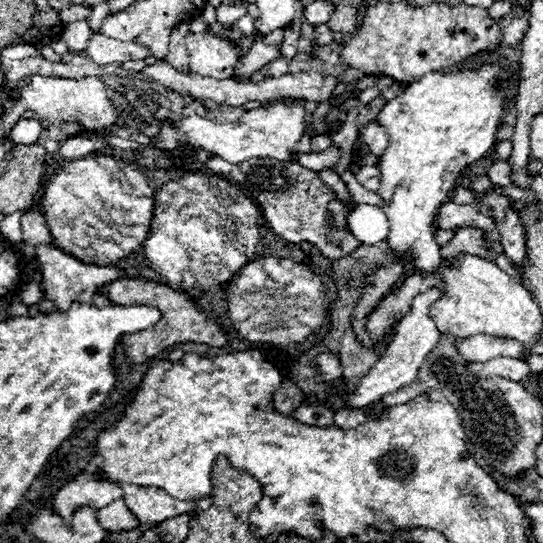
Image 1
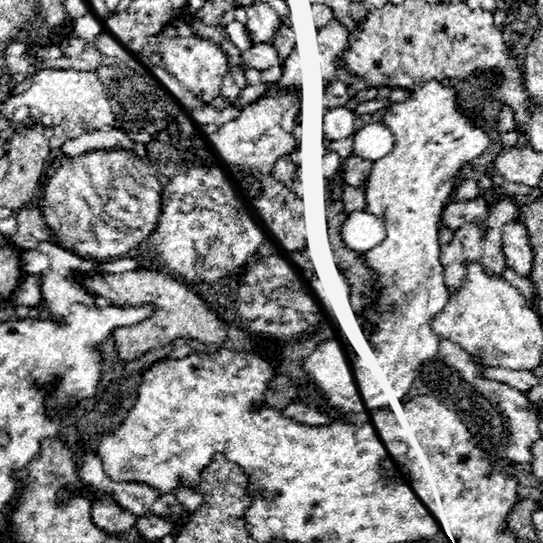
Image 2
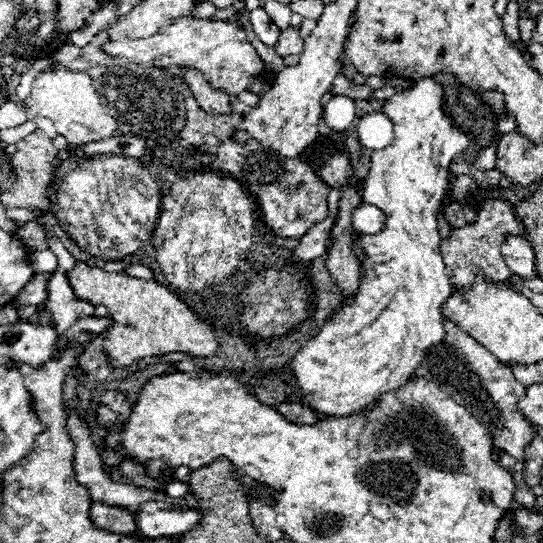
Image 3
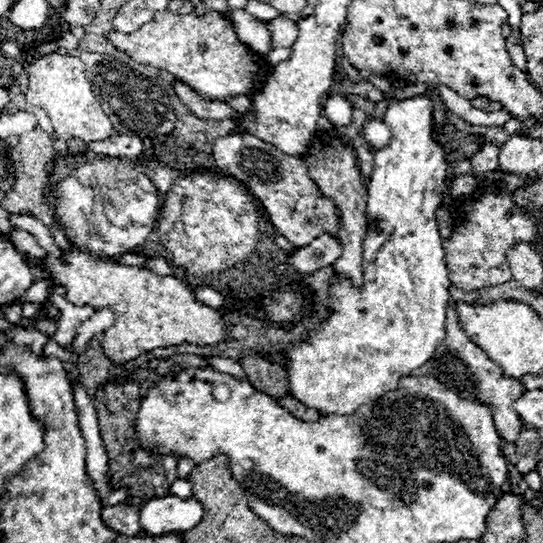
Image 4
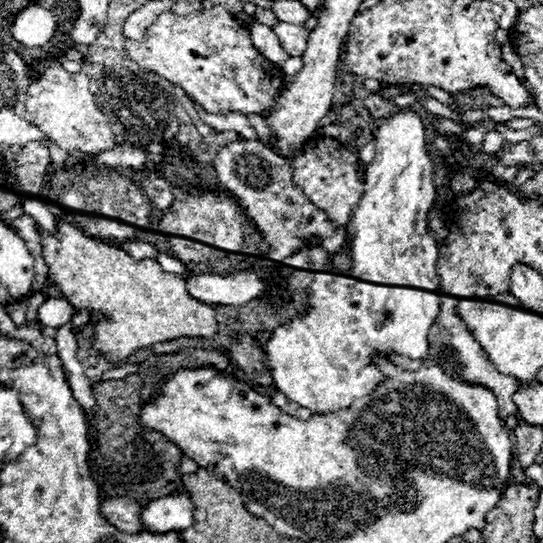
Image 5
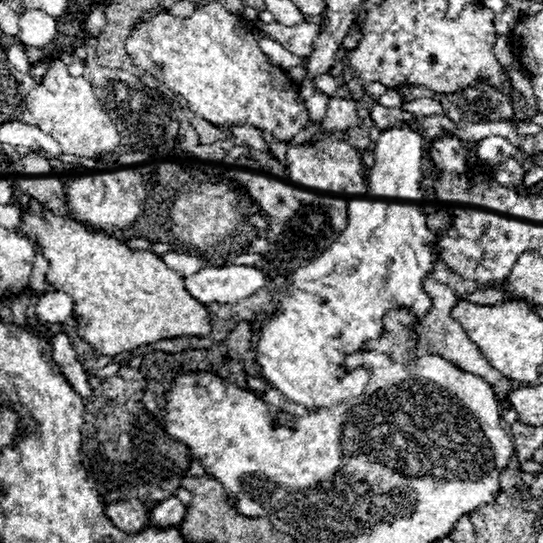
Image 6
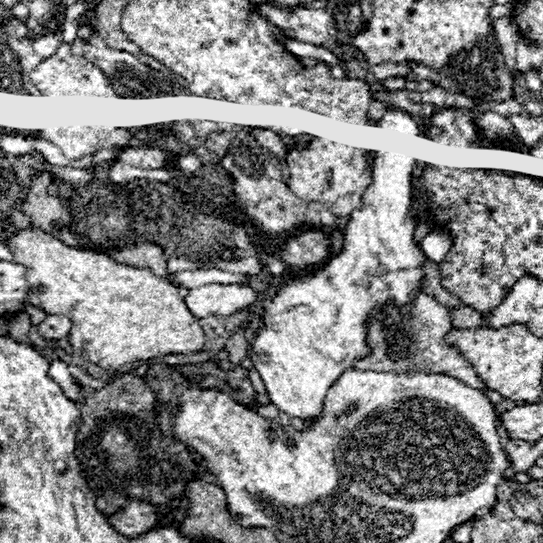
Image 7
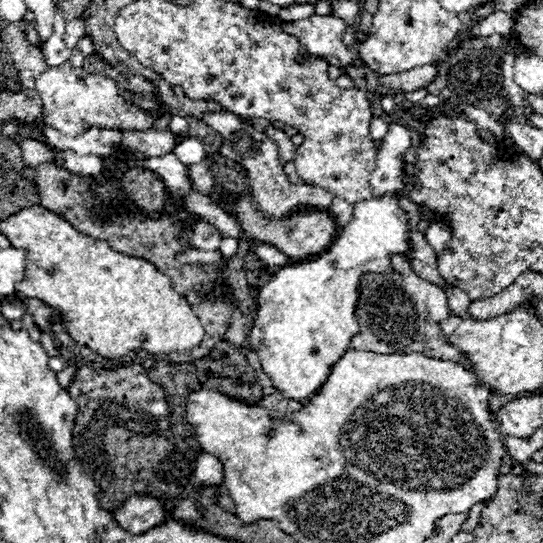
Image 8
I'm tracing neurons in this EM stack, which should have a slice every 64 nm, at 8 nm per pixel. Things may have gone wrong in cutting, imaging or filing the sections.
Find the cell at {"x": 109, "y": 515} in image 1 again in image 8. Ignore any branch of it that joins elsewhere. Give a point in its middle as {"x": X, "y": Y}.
{"x": 137, "y": 515}

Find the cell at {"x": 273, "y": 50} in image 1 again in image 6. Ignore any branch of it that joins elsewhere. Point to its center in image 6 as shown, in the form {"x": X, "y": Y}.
{"x": 297, "y": 40}

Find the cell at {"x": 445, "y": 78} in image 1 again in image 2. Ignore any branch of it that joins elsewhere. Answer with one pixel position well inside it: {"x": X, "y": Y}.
{"x": 435, "y": 138}

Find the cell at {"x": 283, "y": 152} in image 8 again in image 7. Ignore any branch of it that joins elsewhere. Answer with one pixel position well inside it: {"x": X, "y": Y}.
{"x": 271, "y": 140}

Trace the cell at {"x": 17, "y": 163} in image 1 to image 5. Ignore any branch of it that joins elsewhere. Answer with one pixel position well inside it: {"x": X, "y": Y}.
{"x": 32, "y": 162}

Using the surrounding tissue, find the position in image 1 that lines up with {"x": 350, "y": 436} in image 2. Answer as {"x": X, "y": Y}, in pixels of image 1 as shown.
{"x": 346, "y": 436}

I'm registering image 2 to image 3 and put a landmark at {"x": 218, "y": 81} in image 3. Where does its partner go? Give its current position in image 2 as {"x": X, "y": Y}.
{"x": 193, "y": 92}

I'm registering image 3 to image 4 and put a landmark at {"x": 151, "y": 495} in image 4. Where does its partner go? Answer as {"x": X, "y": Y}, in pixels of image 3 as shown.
{"x": 145, "y": 495}

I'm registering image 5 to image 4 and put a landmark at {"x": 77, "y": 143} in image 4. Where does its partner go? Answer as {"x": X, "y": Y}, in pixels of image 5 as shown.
{"x": 75, "y": 153}

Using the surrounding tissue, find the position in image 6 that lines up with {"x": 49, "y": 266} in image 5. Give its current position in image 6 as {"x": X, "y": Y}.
{"x": 47, "y": 264}

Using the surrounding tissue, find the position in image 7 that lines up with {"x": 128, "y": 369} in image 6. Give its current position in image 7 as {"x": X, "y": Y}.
{"x": 127, "y": 381}

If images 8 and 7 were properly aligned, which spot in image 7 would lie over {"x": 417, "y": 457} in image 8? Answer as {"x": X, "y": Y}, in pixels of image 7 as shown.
{"x": 416, "y": 469}

